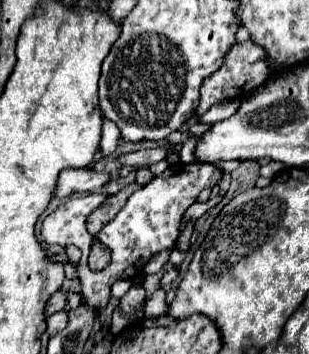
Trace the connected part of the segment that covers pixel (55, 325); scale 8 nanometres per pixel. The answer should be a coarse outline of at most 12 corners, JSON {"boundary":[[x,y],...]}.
{"boundary":[[69,309],[47,319],[47,333],[59,333],[67,325]]}

